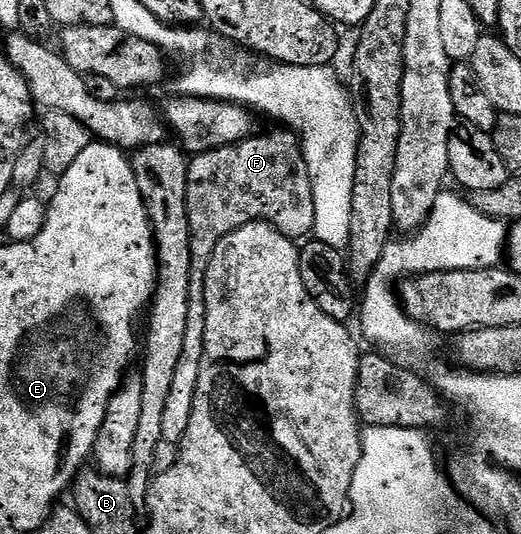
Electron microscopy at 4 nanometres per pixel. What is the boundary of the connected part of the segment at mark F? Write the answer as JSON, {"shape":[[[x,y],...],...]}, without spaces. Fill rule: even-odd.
{"shape":[[[275,128],[272,134],[256,133],[232,146],[222,146],[204,154],[196,154],[187,163],[189,184],[187,185],[187,207],[189,208],[189,232],[191,233],[191,259],[193,272],[189,280],[189,324],[185,324],[185,352],[181,352],[181,364],[173,375],[173,385],[169,392],[168,407],[165,408],[163,423],[164,442],[182,443],[189,428],[189,418],[193,416],[193,400],[197,392],[197,378],[201,376],[203,359],[203,333],[205,332],[205,300],[203,289],[207,279],[209,260],[217,244],[229,232],[250,222],[267,222],[286,238],[303,240],[314,231],[315,213],[313,212],[313,184],[309,176],[307,161],[303,155],[300,135],[287,128]]]}

